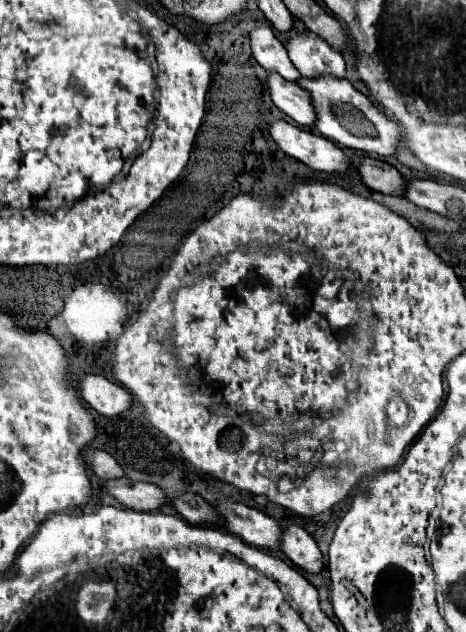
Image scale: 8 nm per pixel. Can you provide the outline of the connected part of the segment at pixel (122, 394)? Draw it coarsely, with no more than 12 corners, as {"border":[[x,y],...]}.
{"border":[[98,374],[80,378],[80,396],[102,416],[130,408],[126,388]]}

